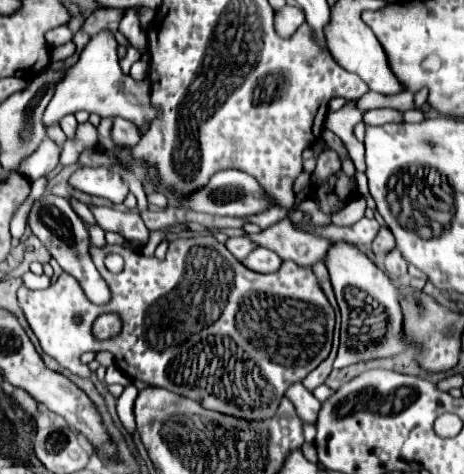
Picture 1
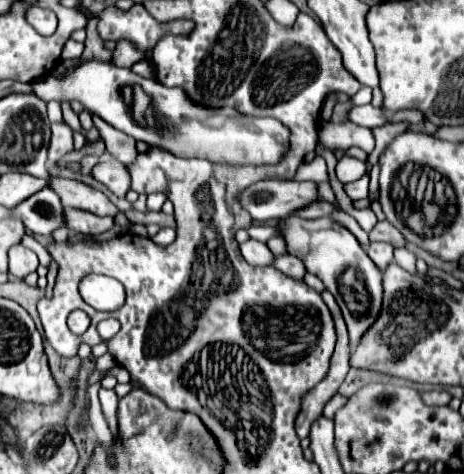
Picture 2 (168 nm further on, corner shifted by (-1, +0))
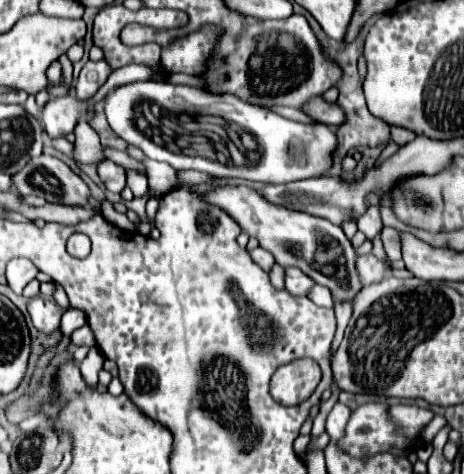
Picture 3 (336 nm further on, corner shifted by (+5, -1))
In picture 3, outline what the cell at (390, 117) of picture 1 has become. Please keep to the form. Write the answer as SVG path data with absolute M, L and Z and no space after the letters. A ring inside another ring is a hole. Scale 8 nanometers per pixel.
M314 97L308 101L304 111L314 117L318 123L326 125L344 125L348 121L348 115L344 109L340 109L336 103L326 103L322 97Z

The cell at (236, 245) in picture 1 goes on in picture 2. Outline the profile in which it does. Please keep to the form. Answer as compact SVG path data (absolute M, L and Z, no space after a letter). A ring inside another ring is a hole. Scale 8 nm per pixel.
M248 240L240 244L240 250L246 262L252 266L270 266L274 262L274 254L270 252L270 248L258 240Z

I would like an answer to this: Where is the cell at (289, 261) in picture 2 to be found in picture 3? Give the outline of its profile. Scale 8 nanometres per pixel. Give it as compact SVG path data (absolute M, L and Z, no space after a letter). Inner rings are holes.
M288 267L284 281L286 281L286 289L292 295L306 295L308 289L314 285L314 281L308 275L304 275L298 267Z

